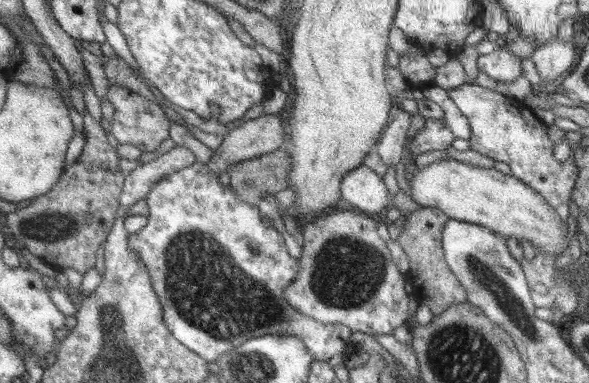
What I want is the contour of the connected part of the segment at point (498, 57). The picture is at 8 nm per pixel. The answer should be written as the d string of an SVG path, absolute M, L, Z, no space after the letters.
M509 41L503 47L497 47L493 53L483 55L477 59L477 69L481 73L485 73L489 79L493 79L495 83L511 83L517 77L521 77L521 59L511 57L511 53L507 51Z

